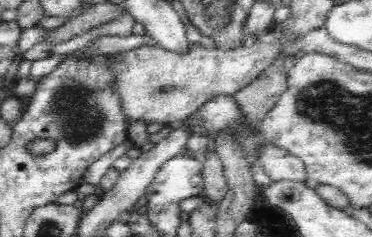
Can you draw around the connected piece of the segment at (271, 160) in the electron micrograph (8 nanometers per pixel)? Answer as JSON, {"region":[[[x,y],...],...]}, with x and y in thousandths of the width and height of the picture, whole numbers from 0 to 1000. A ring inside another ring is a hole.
{"region":[[[710,603],[694,679],[726,755],[742,768],[785,764],[820,776],[828,755],[817,692],[796,658],[761,641],[731,603]]]}

